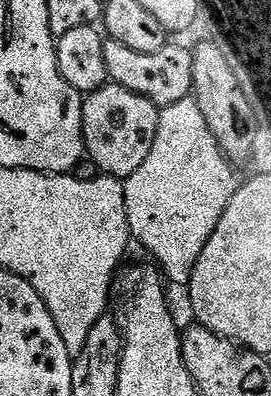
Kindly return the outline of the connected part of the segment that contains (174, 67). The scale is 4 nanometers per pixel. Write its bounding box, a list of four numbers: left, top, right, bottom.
[104,40,194,108]

